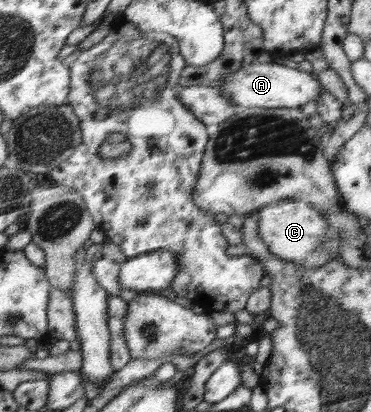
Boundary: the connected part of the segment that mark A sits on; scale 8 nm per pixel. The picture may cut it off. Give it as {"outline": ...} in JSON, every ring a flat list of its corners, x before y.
{"outline":[[276,61,269,64,253,62,227,75,225,81,227,84,223,84,220,90,228,96,230,102,234,102,236,106,257,106,258,108,302,108,309,102,316,102,325,90,316,74,289,68]]}

